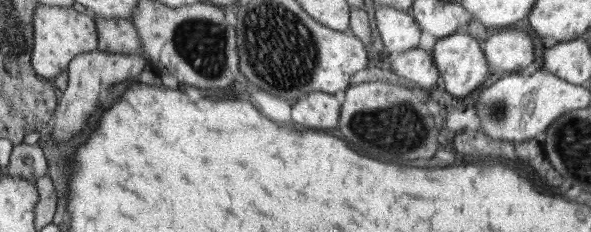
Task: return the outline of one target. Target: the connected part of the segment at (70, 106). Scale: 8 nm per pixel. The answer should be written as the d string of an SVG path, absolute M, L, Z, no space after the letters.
M99 49L91 52L83 52L70 61L66 71L68 86L59 103L59 109L55 112L55 125L48 131L55 136L57 141L68 140L85 131L89 125L89 117L99 109L99 91L109 89L115 83L135 79L148 65L148 59L141 54L109 53Z

